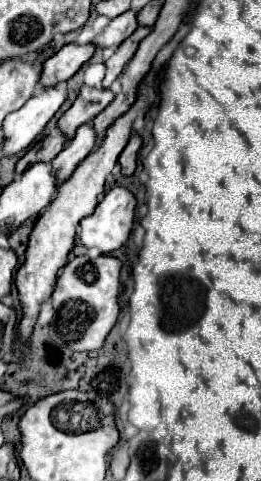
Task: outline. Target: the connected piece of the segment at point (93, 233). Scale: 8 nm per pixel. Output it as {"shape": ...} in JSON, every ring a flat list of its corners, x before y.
{"shape":[[113,186,103,202,97,204,95,212,89,218,81,220,79,238,87,248,99,248,103,254,109,254,121,248,135,222,137,198,123,186]]}

